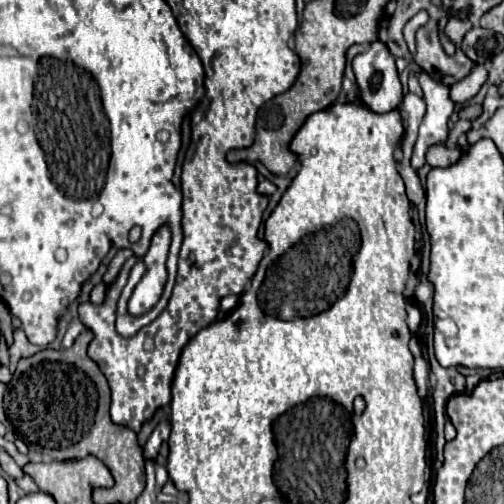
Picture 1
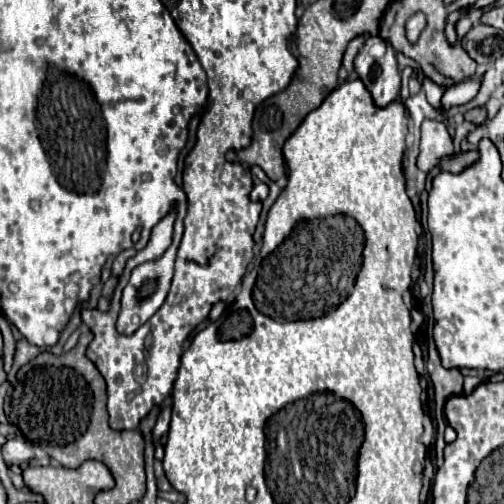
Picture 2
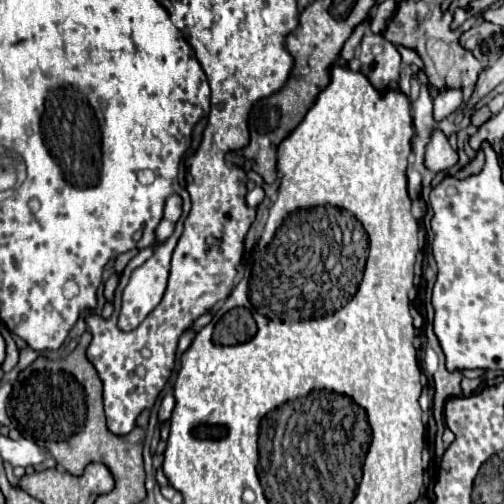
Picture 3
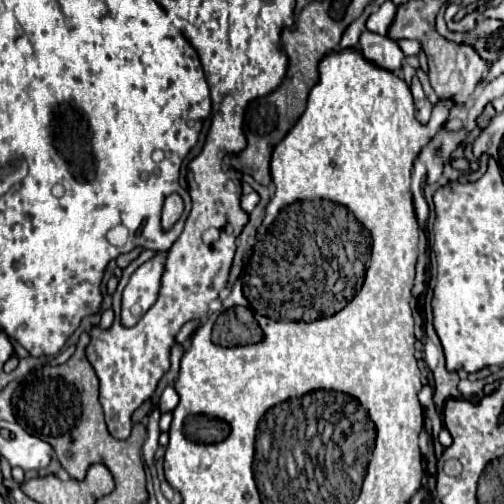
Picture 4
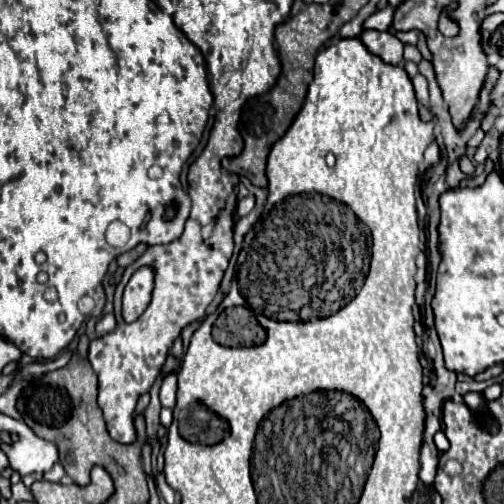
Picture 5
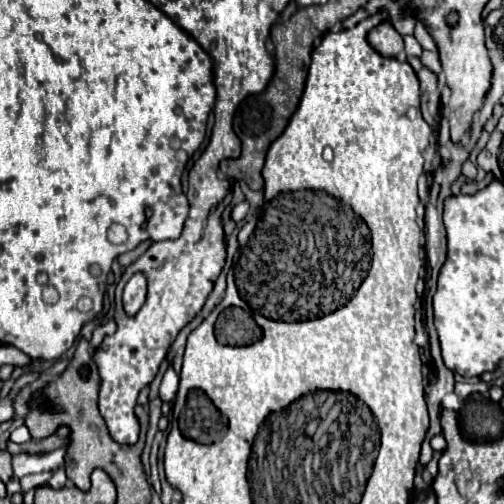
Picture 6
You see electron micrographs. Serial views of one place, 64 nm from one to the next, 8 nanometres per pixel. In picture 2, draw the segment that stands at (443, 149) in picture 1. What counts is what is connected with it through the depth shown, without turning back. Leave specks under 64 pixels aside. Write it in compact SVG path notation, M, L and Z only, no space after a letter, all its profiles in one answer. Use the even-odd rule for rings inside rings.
M472 150L472 152L456 152L456 154L446 156L446 158L442 160L442 170L458 172L458 170L462 170L464 166L472 164L476 158L478 158L478 152L476 152L476 150Z

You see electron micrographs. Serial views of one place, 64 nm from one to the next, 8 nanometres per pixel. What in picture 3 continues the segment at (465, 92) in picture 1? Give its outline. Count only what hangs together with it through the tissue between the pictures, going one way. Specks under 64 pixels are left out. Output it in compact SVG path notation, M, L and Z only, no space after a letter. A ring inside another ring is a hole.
M462 88L442 90L438 94L438 98L434 100L434 118L436 118L436 121L447 118L460 107L462 102L464 102L464 90Z

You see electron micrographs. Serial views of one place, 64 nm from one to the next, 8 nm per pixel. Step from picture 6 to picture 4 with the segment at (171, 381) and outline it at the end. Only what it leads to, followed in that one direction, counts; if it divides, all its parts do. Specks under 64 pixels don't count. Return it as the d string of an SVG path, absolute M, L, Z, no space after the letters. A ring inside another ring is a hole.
M166 386L166 390L160 396L160 412L172 412L178 404L178 394L172 386Z

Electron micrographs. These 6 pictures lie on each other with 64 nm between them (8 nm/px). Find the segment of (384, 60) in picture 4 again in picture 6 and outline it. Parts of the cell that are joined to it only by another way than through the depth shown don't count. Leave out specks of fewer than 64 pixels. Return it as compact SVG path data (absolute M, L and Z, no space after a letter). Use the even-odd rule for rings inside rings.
M384 22L368 32L368 42L370 46L388 58L398 58L400 52L404 52L404 40L402 36L392 28L390 22Z

